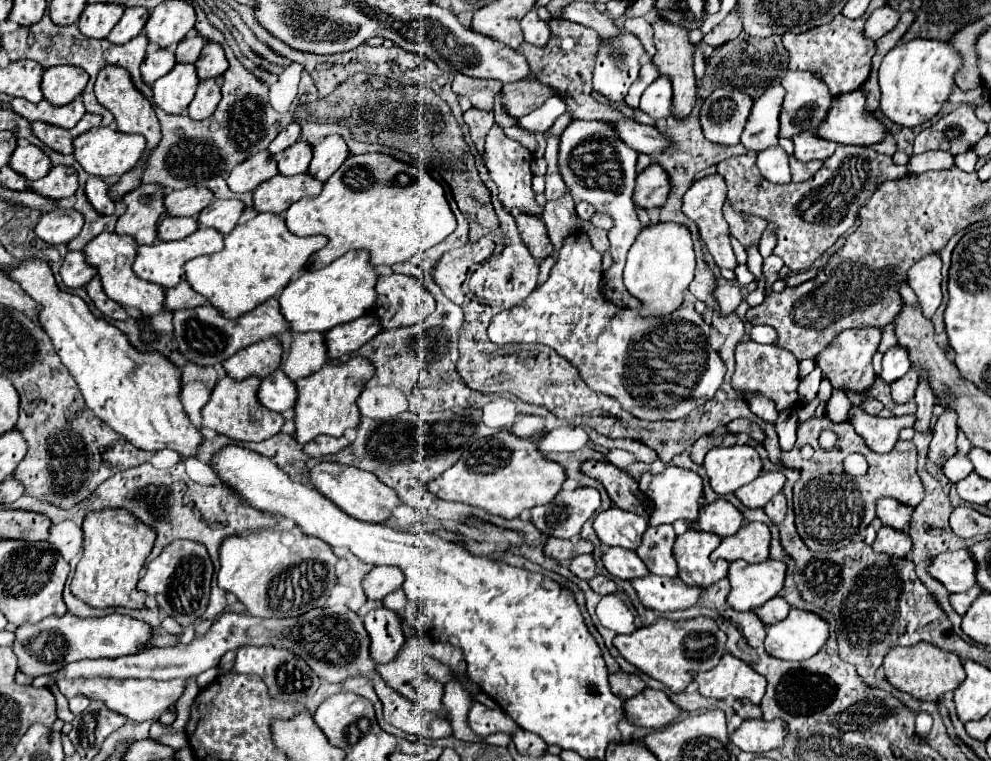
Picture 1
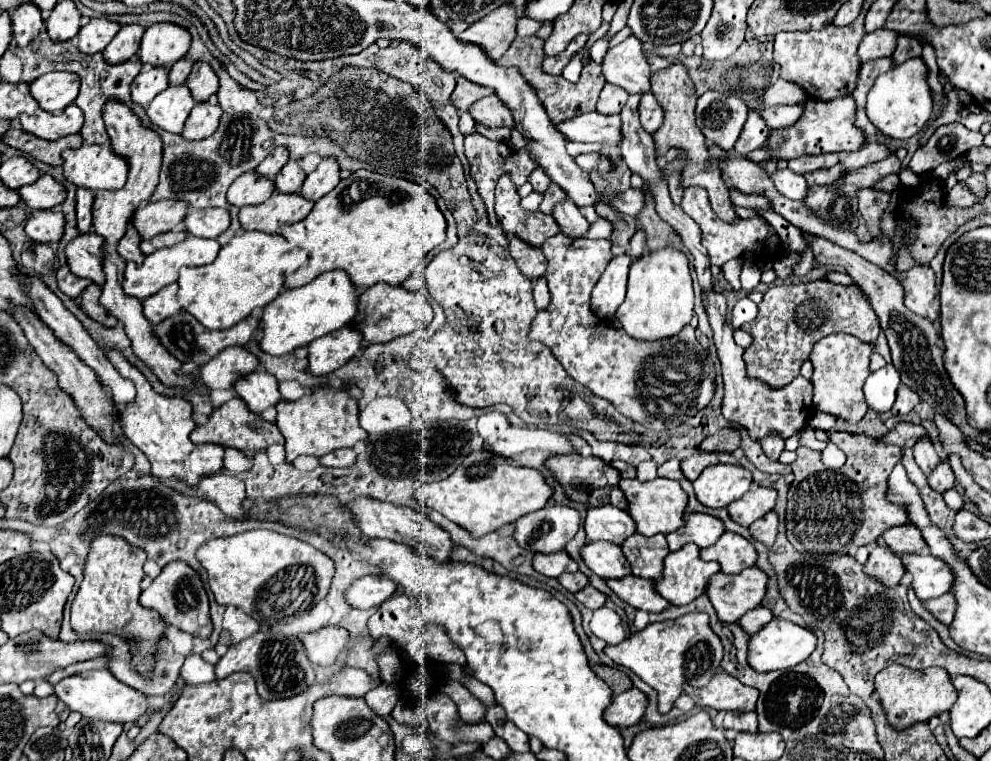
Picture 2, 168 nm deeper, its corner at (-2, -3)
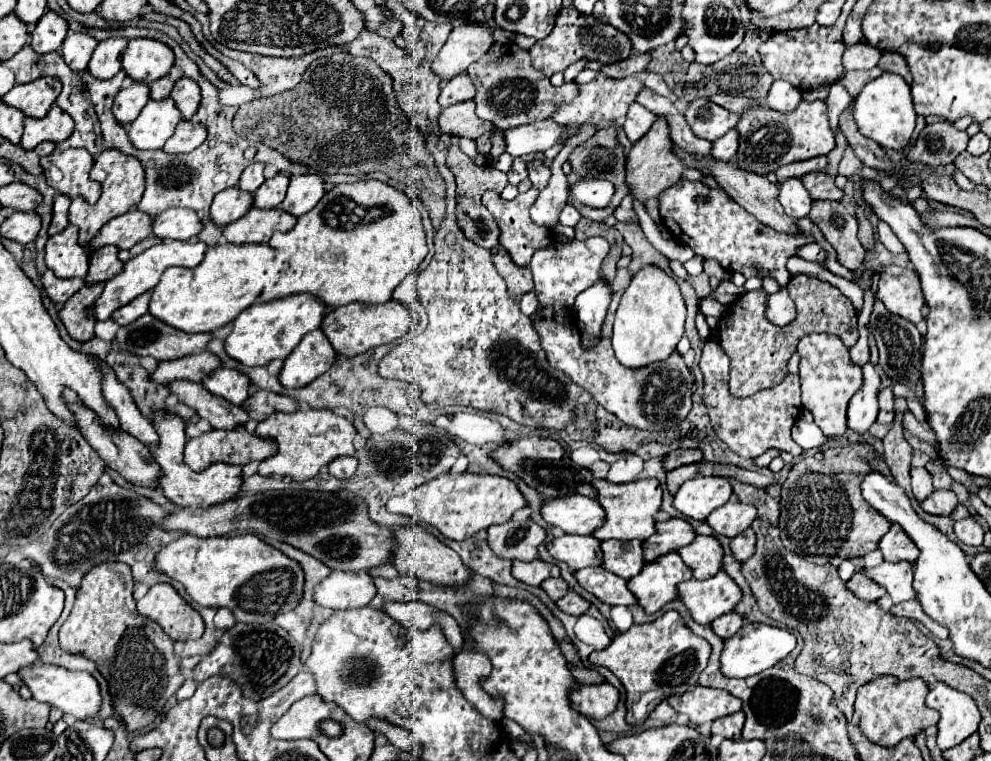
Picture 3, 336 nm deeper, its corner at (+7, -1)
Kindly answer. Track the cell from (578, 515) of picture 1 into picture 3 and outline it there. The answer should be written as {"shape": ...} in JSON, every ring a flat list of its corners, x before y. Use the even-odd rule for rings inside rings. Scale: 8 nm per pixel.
{"shape":[[531,518,525,522,509,520,487,528,487,544,497,558,531,562,537,558,537,546,545,540,545,530]]}

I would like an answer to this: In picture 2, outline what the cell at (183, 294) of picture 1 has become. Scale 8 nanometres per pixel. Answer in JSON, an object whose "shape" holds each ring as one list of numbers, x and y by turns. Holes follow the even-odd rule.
{"shape":[[170,284,166,288,162,288,160,292,156,292,154,296,144,300,144,312,148,316,148,320,152,320,154,324,180,314,184,308,180,306,180,298,178,298,178,284]]}

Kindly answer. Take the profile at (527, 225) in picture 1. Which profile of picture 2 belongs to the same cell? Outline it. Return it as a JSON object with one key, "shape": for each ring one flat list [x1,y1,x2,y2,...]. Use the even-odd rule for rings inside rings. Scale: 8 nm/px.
{"shape":[[510,234,510,254,518,262,518,268,530,278,540,278,546,272,548,260,540,248,524,242,516,234]]}

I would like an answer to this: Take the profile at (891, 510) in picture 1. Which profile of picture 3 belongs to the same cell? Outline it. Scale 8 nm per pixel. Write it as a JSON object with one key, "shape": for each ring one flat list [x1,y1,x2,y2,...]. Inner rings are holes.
{"shape":[[891,524,889,532,881,538,879,550,883,552,887,562,917,562,919,548,903,534,903,528]]}

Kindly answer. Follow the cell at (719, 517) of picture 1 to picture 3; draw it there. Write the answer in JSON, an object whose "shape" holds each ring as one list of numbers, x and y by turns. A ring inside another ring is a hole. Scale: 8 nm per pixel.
{"shape":[[669,518,655,524,655,534,643,542,643,560,653,562,669,552,687,546,695,538,693,528,679,518]]}

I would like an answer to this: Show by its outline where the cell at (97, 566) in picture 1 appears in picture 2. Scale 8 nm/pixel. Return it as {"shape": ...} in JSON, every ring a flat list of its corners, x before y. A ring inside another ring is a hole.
{"shape":[[110,534,110,536,94,538,92,544,90,544,86,564,84,564,84,580,78,588,78,594,76,594,74,602,72,602,72,628,80,634,96,630,96,632,116,632,118,636,130,638,132,640,132,652,134,652,134,664,142,674,148,674,150,666,152,666,150,654,154,652,156,640,164,634,166,624,164,624,164,620,160,618,160,614,156,610,144,608,138,602,138,596,142,592,140,582,144,578,144,572,142,572,144,562,146,562,146,552,142,548,136,548,136,546,128,544,128,540,124,540,122,536]]}

